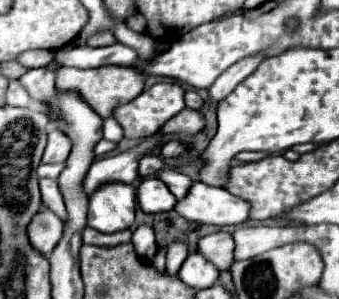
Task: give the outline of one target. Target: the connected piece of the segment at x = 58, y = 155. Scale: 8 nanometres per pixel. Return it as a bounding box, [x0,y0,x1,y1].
[42,129,70,163]

